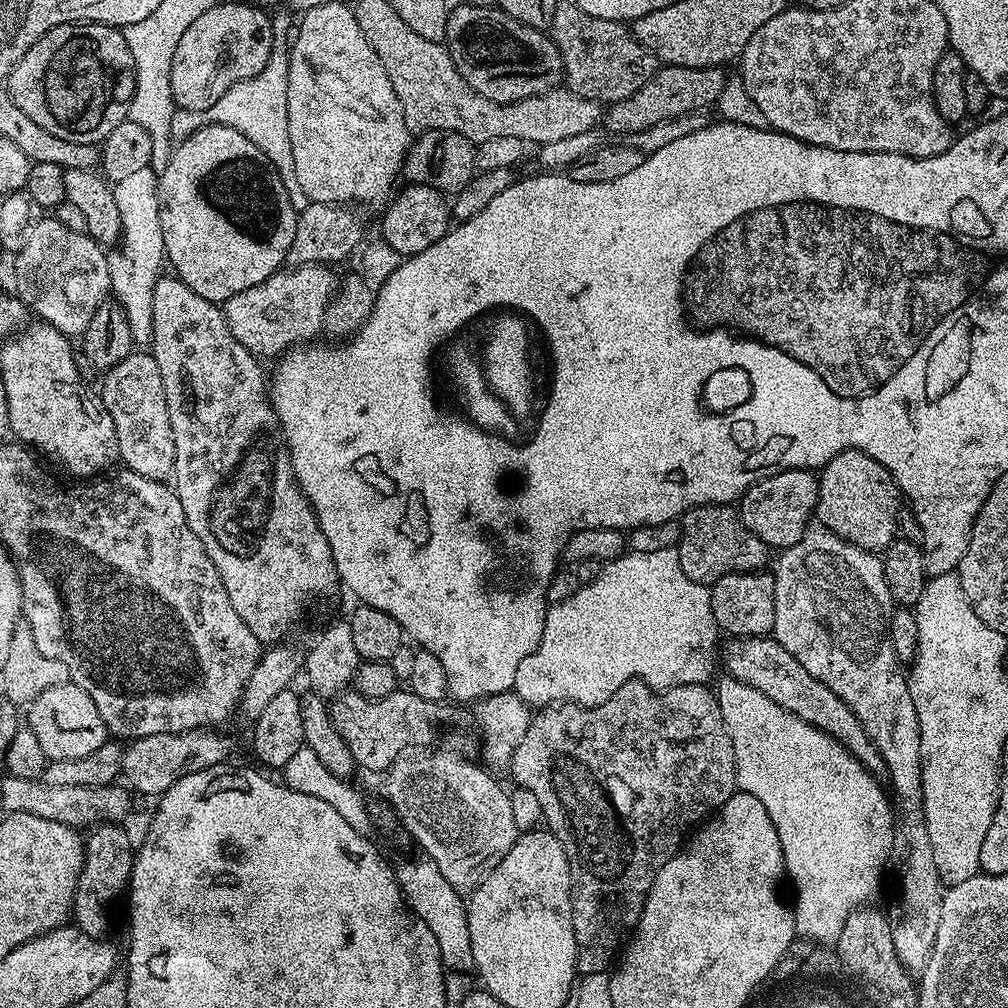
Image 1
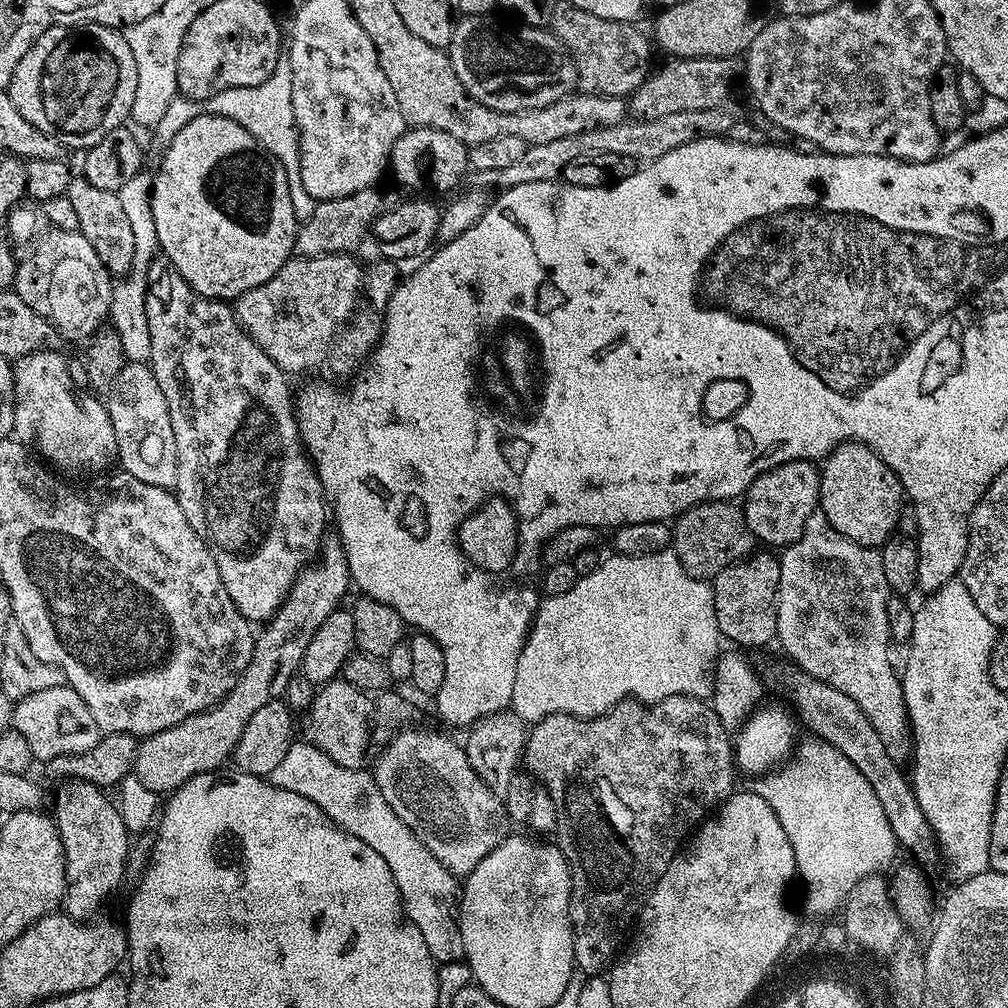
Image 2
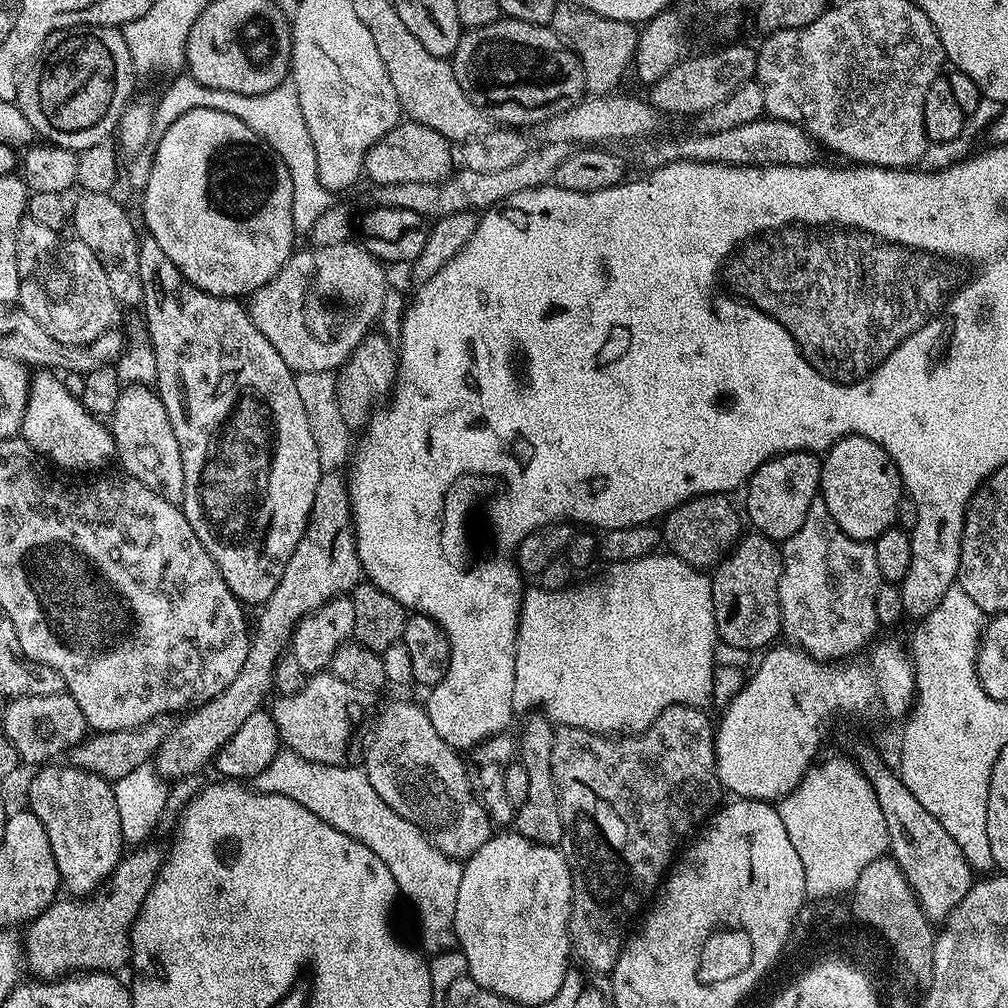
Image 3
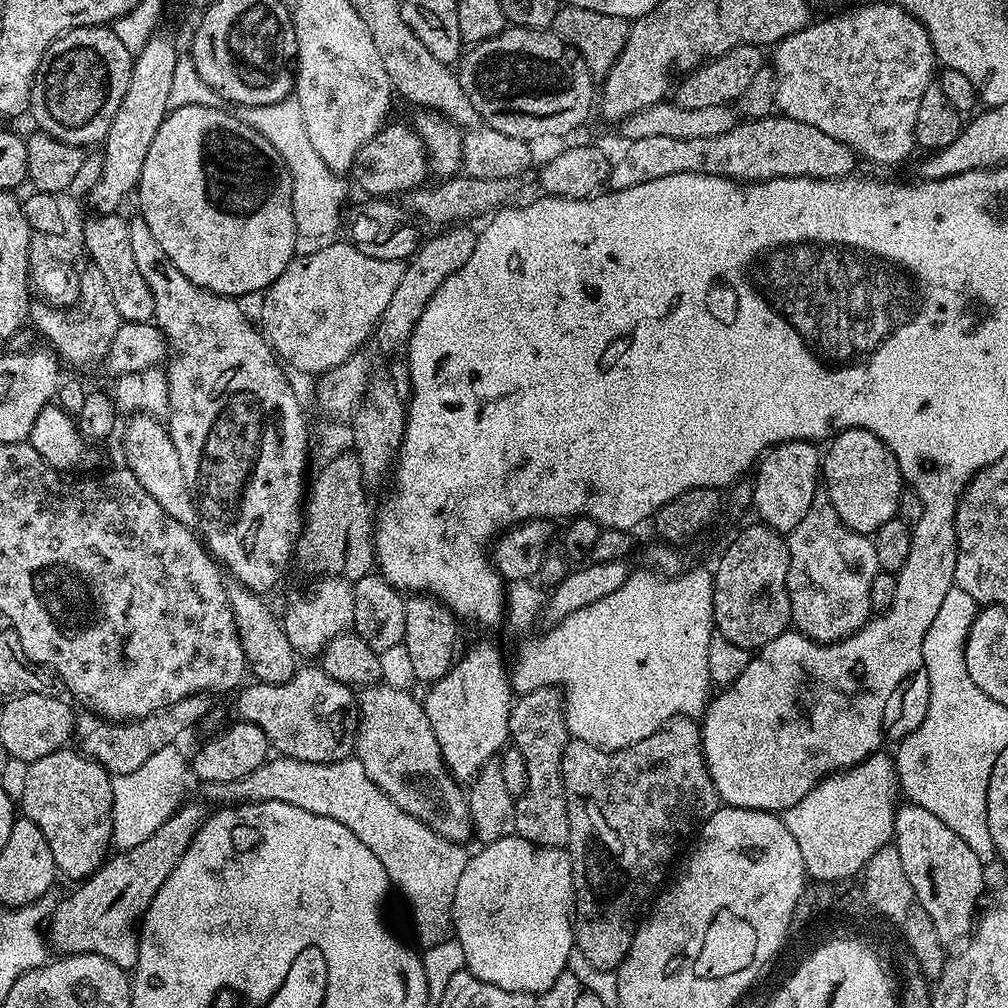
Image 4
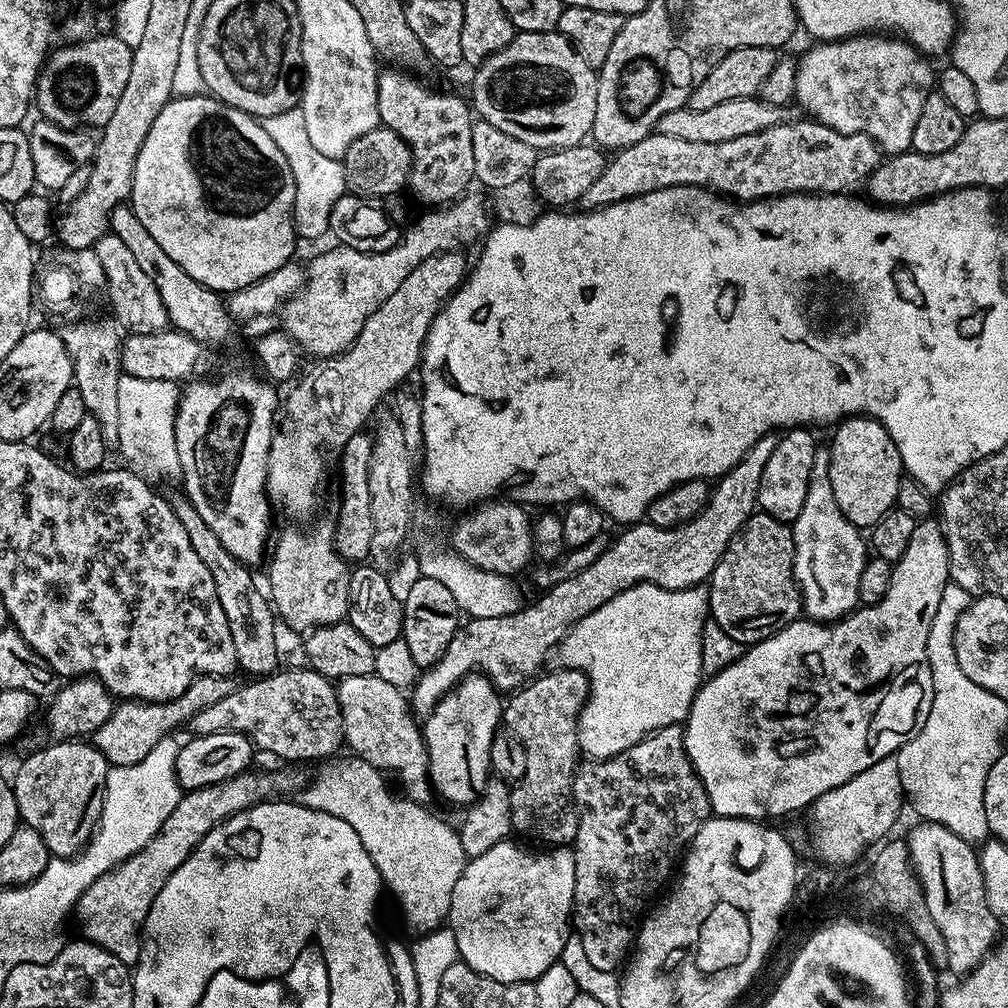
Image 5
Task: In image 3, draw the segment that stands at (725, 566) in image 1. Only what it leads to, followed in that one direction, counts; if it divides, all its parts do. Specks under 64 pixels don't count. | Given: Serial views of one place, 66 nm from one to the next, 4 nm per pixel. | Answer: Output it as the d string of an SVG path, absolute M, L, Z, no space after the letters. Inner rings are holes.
M724 494L714 496L695 496L694 499L679 504L673 512L668 513L662 520L663 543L672 547L669 548L671 555L677 556L679 560L685 560L692 568L701 570L711 569L720 563L729 552L736 546L736 541L742 535L740 529L740 520L742 524L742 516L736 508L731 504L729 497Z

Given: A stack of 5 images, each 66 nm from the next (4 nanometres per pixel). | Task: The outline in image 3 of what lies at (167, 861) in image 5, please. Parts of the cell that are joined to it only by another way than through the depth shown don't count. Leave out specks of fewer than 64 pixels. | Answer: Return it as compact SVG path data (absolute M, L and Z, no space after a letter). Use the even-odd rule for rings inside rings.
M141 843L121 856L111 876L92 895L57 898L41 916L27 925L28 933L22 936L22 956L27 967L28 964L32 967L33 977L47 982L82 971L112 972L129 963L132 927L166 855L163 847L160 849L152 843Z

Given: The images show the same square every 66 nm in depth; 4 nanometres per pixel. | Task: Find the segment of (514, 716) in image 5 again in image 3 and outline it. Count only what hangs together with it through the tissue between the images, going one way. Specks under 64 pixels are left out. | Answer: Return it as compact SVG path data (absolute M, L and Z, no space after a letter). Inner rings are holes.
M532 714L525 720L528 721L525 722L520 736L518 735L518 756L526 766L526 774L530 774L530 790L526 794L526 802L518 805L514 816L514 828L521 836L534 841L535 844L556 846L563 841L566 824L562 819L560 797L552 774L554 724L543 714Z

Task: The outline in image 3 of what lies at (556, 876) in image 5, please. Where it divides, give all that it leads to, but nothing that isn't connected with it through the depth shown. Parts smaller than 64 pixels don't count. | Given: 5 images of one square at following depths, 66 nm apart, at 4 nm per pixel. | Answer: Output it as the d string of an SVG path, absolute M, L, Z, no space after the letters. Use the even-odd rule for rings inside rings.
M504 830L501 834L494 834L478 851L463 861L464 869L462 870L462 883L458 886L458 902L454 902L454 930L456 931L456 943L458 951L466 954L468 963L468 976L478 986L498 994L502 998L510 998L522 1006L539 1006L554 998L558 993L558 988L562 984L563 976L570 969L568 956L570 960L570 941L568 939L568 919L572 913L572 875L568 869L568 863L564 857L563 851L559 847L551 844L535 844L534 841L528 840L521 836L515 830Z

